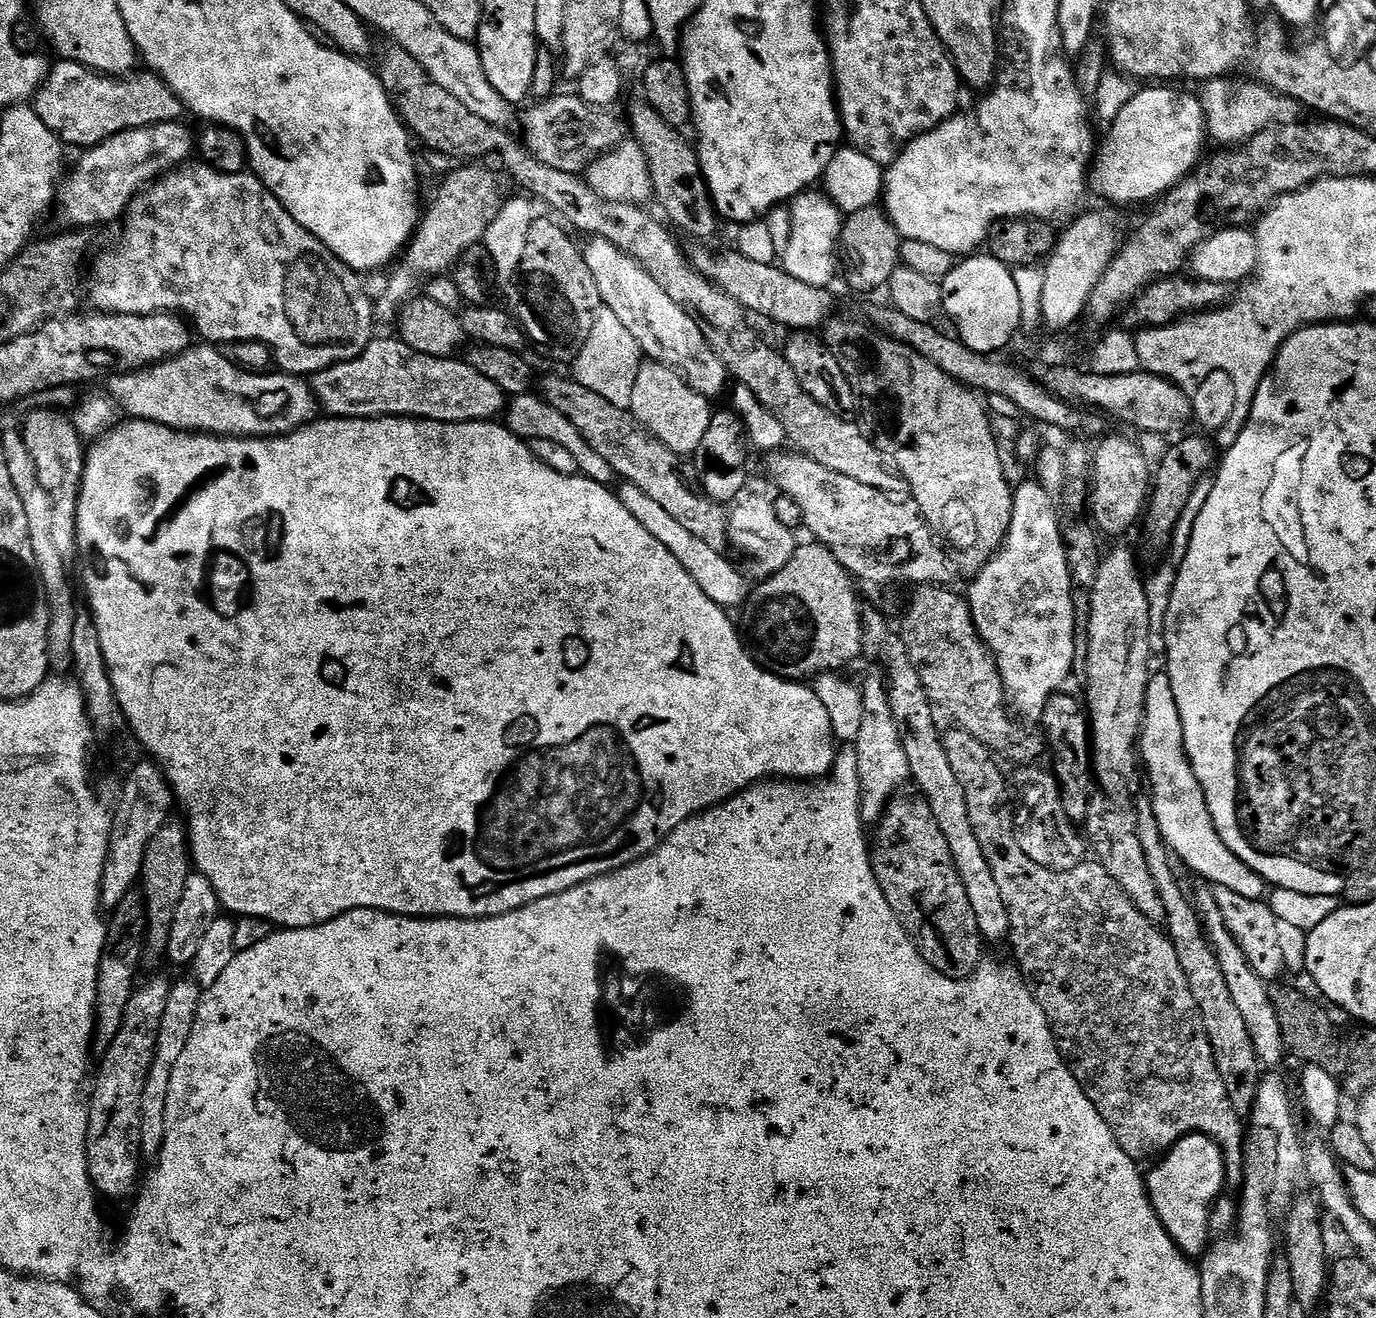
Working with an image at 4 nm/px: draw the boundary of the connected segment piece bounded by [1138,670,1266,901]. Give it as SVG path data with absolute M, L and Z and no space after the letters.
M1164 670L1153 671L1148 678L1138 756L1143 771L1144 768L1148 771L1148 784L1152 787L1150 799L1154 818L1158 818L1158 830L1162 830L1162 838L1173 857L1181 860L1194 875L1201 876L1204 879L1201 881L1209 885L1225 887L1245 898L1263 901L1266 896L1264 880L1234 855L1214 826L1210 806L1206 806L1206 794L1184 752L1182 718L1178 714L1178 702L1174 699L1174 686L1170 686L1170 678Z

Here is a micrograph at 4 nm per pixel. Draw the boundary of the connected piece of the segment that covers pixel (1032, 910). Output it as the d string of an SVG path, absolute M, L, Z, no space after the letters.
M952 726L952 729L945 731L942 736L946 758L950 758L950 766L954 770L954 775L958 778L958 783L962 785L962 791L966 793L966 814L970 814L970 822L974 826L974 835L982 845L982 854L986 854L986 862L990 866L990 871L994 874L994 882L998 885L998 890L1002 894L1002 902L1006 902L1006 910L1010 914L1010 922L1006 925L1007 931L1012 931L1012 952L1016 955L1015 963L1018 971L1027 981L1028 989L1032 991L1032 996L1042 1006L1042 1014L1046 1014L1050 1030L1056 1039L1058 1050L1078 1086L1094 1102L1098 1114L1102 1114L1102 1122L1110 1126L1110 1134L1126 1150L1126 1154L1132 1160L1143 1162L1151 1156L1155 1158L1163 1157L1168 1149L1174 1147L1184 1136L1202 1135L1209 1136L1224 1155L1224 1174L1226 1184L1229 1189L1239 1190L1244 1187L1244 1138L1246 1135L1246 1124L1241 1116L1230 1106L1230 1098L1226 1094L1226 1086L1222 1086L1222 1078L1218 1074L1218 1066L1214 1062L1214 1054L1210 1046L1210 1038L1204 1029L1202 1014L1198 1010L1198 1002L1194 1002L1194 994L1190 994L1190 982L1186 982L1186 974L1182 974L1182 962L1178 962L1178 954L1174 950L1172 941L1168 938L1168 933L1159 923L1146 918L1134 902L1110 878L1107 870L1099 862L1085 862L1074 866L1074 870L1069 872L1055 872L1046 870L1046 866L1038 866L1038 862L1030 862L1026 854L1022 854L1022 846L1018 846L1016 841L1016 822L1014 819L1014 796L1010 791L1010 780L1002 769L996 765L997 757L992 749L986 747L974 734L967 732L965 728Z

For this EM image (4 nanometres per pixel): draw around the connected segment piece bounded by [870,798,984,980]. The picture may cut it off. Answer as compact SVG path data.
M923 798L900 799L893 799L884 809L874 828L876 837L873 835L870 840L876 881L920 956L930 962L938 974L966 980L982 963L982 925L974 922L974 909L970 906L966 886L962 886L962 878L958 878L954 854L950 854L950 846L946 846L946 838L942 838L942 830L938 830L930 806Z

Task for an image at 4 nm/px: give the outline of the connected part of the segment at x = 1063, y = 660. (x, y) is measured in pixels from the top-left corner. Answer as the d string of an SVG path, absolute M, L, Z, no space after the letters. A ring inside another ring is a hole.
M1029 478L1015 485L1012 501L1014 510L1004 546L992 555L991 562L985 568L975 573L973 580L976 581L966 591L966 599L978 634L996 659L1011 707L1015 711L1017 708L1026 719L1039 721L1046 710L1046 702L1050 702L1050 698L1065 687L1068 675L1074 672L1074 634L1078 627L1076 604L1072 601L1074 585L1068 569L1068 551L1064 549L1062 522L1056 518L1058 508L1048 489Z

